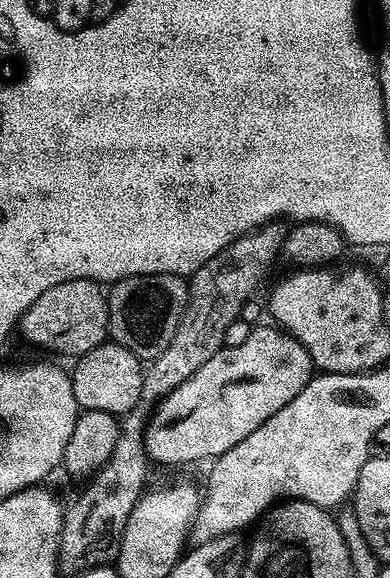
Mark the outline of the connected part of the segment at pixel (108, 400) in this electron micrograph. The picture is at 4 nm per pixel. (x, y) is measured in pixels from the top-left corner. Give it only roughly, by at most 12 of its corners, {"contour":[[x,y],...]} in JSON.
{"contour":[[109,340],[71,367],[81,411],[127,416],[145,367]]}

